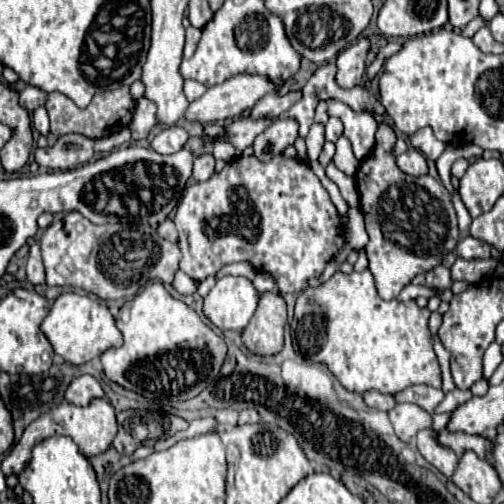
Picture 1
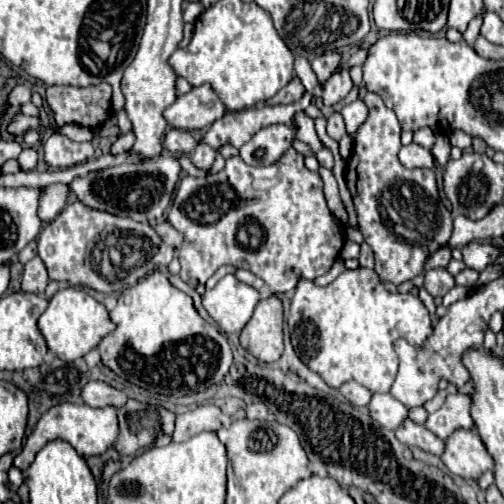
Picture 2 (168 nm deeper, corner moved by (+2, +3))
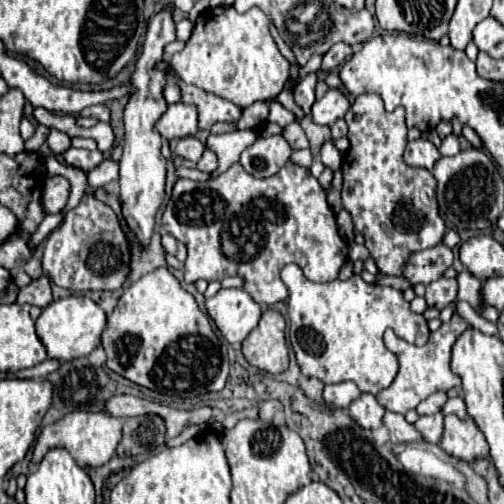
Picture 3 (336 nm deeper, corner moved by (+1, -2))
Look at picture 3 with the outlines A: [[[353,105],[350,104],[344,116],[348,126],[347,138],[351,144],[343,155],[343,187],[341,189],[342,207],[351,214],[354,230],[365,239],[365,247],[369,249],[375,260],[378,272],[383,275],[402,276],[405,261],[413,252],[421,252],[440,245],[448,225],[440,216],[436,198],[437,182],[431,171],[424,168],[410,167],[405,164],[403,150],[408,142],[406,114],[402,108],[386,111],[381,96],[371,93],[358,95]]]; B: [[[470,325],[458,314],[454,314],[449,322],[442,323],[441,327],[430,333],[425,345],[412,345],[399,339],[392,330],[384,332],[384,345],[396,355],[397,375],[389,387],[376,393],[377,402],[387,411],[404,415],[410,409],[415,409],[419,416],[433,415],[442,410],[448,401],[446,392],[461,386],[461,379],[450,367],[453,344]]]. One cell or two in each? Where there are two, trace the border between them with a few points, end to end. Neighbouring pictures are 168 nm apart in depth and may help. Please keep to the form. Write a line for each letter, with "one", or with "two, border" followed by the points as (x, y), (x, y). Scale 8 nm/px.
A: one
B: two, border (445, 392), (438, 390), (429, 394), (415, 408)

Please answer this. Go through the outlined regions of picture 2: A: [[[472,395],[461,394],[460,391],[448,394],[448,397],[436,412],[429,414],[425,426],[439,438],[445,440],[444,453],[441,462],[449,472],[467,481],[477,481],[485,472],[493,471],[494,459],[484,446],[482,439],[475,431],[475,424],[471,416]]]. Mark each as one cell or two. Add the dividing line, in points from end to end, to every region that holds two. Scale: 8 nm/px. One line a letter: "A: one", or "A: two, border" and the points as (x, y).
A: two, border (474, 429), (457, 428), (446, 440)

